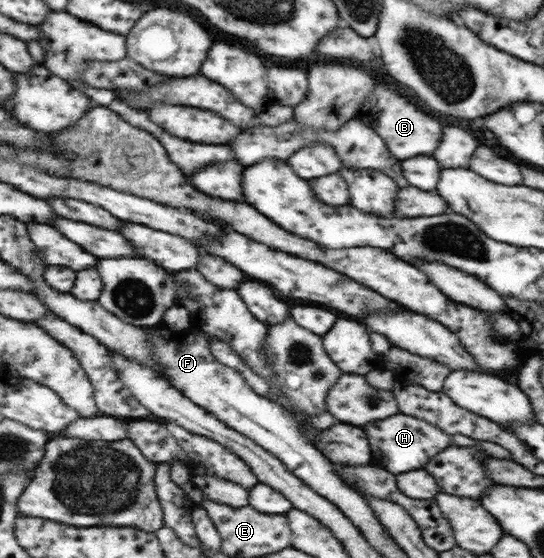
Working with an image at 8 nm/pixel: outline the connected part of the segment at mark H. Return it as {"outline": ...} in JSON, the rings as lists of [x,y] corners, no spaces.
{"outline":[[[402,413],[374,421],[373,424],[364,426],[363,430],[368,436],[368,444],[374,453],[374,465],[384,467],[390,473],[406,473],[406,471],[422,469],[432,457],[436,457],[446,447],[454,445],[452,439],[444,431],[440,431],[436,425]]]}

